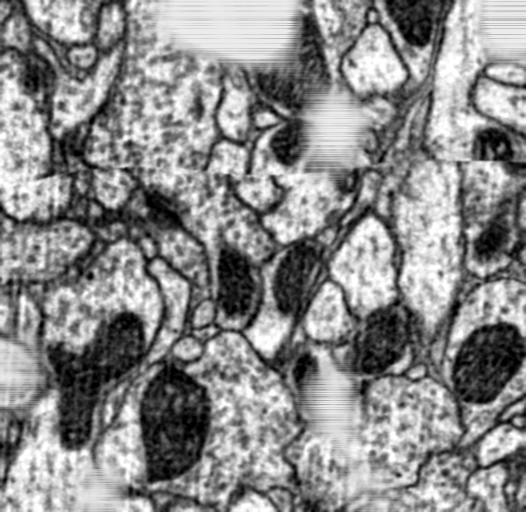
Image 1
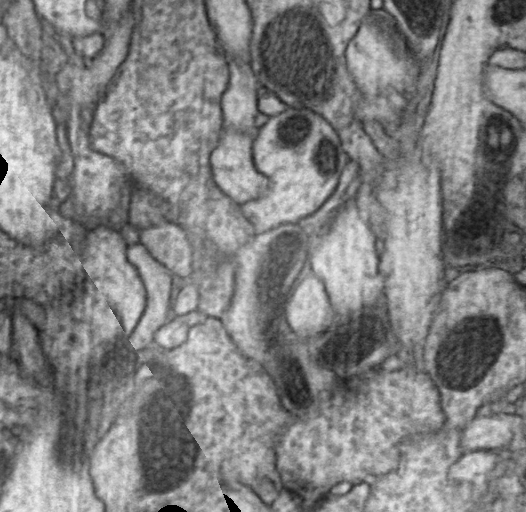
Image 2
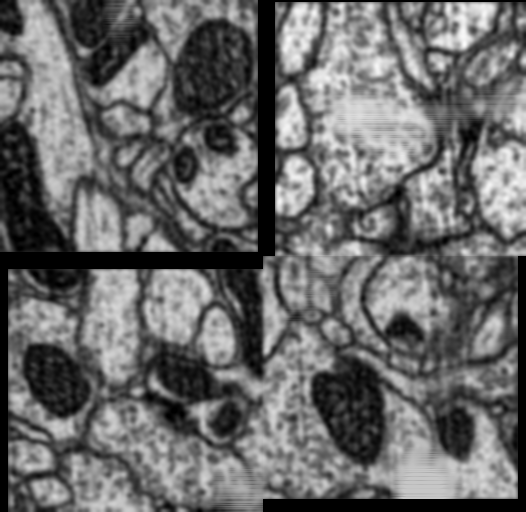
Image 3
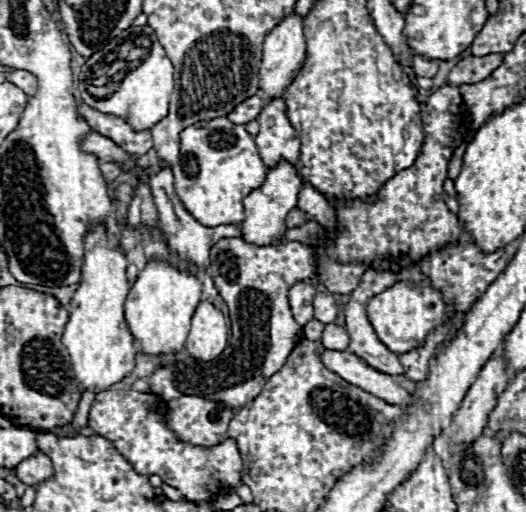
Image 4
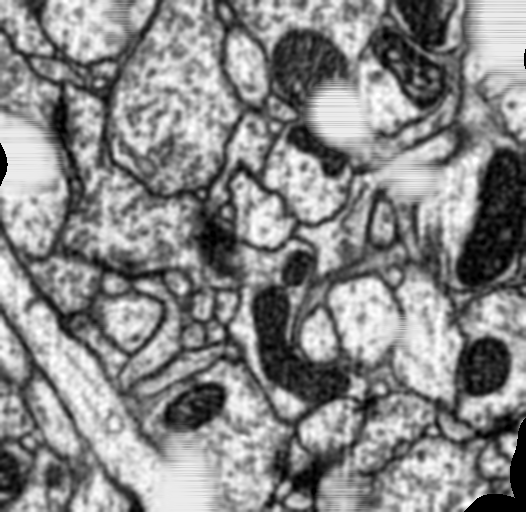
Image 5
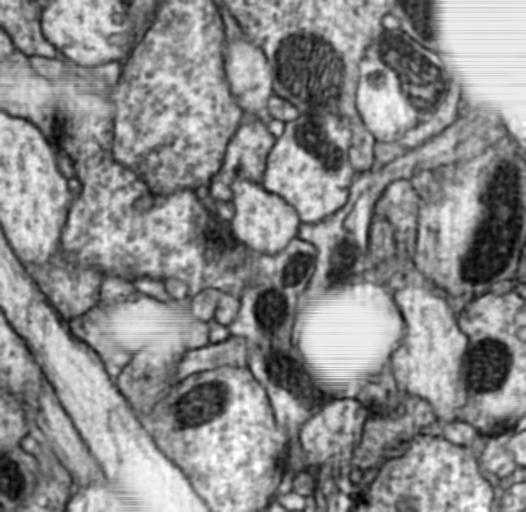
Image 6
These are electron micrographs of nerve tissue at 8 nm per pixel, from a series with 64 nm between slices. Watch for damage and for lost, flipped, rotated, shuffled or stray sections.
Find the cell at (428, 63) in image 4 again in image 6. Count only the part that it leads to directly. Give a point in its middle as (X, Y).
(111, 73)

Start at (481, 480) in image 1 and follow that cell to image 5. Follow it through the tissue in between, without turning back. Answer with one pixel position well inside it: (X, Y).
(491, 465)

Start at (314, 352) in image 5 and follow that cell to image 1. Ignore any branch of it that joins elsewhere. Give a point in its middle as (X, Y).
(326, 319)

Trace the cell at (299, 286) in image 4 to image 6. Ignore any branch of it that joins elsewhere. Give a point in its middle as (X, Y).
(227, 312)

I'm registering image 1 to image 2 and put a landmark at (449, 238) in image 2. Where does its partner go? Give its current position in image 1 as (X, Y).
(468, 250)

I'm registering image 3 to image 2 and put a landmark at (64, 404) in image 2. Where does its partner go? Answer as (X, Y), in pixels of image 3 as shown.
(459, 377)

